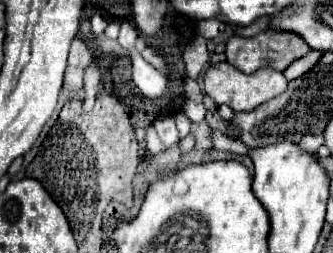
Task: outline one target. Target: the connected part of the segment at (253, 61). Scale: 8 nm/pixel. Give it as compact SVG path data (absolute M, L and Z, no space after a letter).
M261 31L255 37L235 35L225 47L227 61L243 73L253 73L261 67L283 71L305 53L309 53L309 45L305 45L305 41L297 41L291 33L273 31Z

